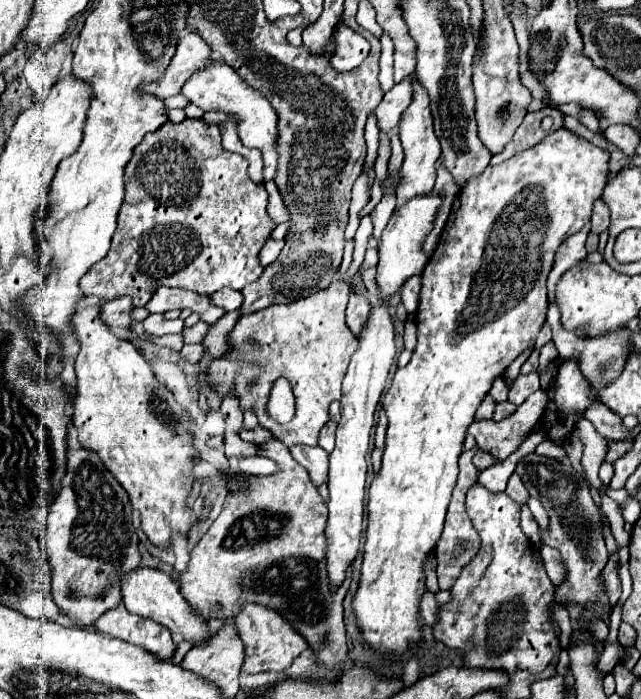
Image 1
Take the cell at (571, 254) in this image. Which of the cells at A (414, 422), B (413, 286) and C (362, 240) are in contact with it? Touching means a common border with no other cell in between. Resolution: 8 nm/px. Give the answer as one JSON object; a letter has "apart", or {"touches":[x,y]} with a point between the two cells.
{"A":{"touches":[554,258]},"B":"apart","C":"apart"}

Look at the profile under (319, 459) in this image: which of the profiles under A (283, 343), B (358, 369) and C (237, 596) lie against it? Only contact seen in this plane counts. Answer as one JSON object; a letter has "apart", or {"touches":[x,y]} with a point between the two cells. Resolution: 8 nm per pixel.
{"A":{"touches":[303,444]},"B":{"touches":[328,467]},"C":{"touches":[302,466]}}

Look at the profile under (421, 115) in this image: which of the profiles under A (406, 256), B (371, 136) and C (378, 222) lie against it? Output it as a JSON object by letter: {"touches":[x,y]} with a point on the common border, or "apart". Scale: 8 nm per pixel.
{"A":{"touches":[413,197]},"B":"apart","C":{"touches":[395,200]}}

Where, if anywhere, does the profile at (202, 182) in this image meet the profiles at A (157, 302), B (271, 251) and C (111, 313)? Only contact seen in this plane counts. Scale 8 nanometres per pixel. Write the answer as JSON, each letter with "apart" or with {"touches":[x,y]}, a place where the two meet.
{"A":{"touches":[177,287]},"B":{"touches":[258,252]},"C":{"touches":[120,296]}}

